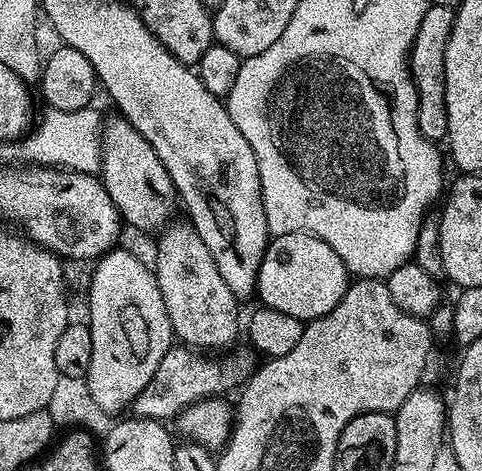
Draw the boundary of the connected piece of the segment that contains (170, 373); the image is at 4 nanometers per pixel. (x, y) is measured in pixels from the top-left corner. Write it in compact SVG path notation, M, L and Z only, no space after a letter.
M171 345L168 353L164 353L160 365L156 365L152 381L148 381L148 385L144 385L144 389L140 389L140 393L134 398L133 414L139 419L174 421L184 409L201 399L222 397L227 394L225 391L230 391L233 387L241 388L256 370L256 355L246 345L239 351L234 350L230 349L217 357L211 357L193 347Z

